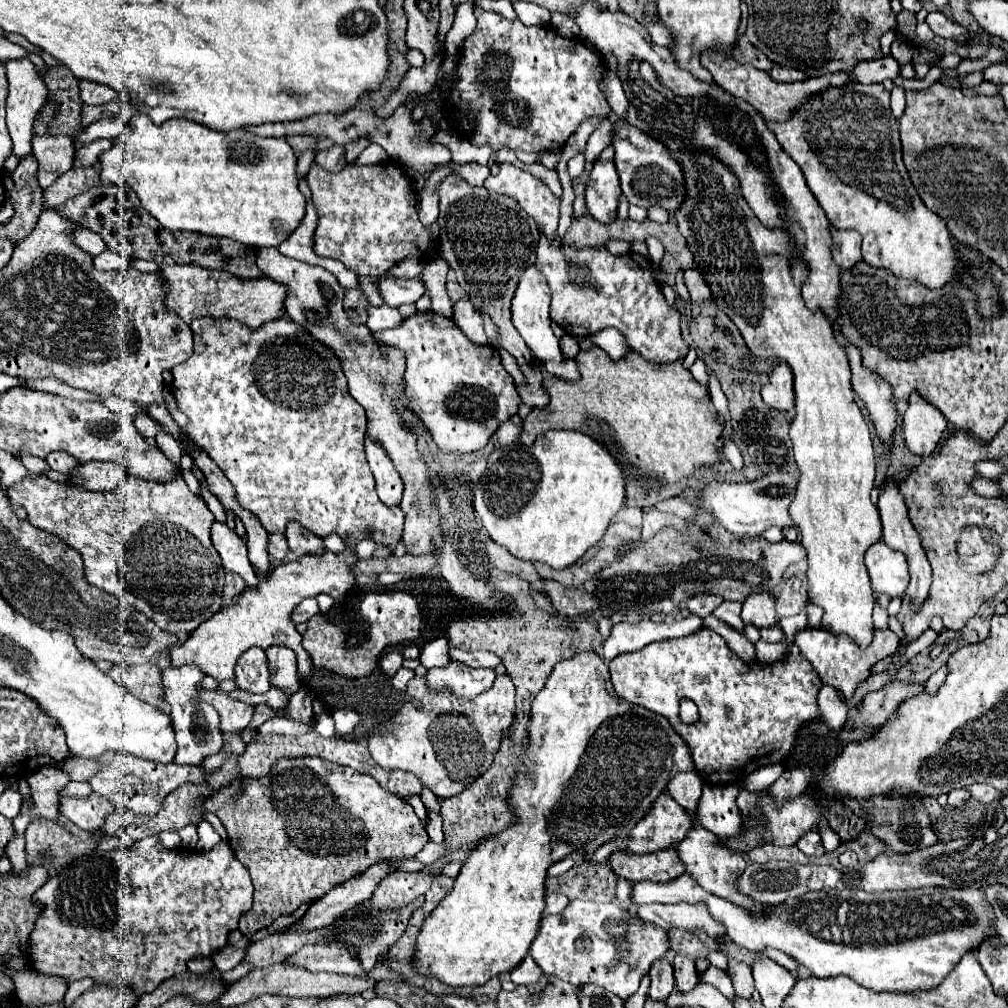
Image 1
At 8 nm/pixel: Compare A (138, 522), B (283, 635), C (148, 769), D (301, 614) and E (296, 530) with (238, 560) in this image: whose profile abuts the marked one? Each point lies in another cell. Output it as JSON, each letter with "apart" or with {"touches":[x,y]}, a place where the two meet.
{"A":{"touches":[215,547]},"B":{"touches":[255,585]},"C":"apart","D":"apart","E":"apart"}

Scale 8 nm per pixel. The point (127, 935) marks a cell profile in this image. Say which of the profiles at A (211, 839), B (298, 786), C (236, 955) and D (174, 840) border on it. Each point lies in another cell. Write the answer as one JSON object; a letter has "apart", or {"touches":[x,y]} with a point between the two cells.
{"A":{"touches":[209,849]},"B":{"touches":[250,879]},"C":{"touches":[218,949]},"D":{"touches":[165,846]}}

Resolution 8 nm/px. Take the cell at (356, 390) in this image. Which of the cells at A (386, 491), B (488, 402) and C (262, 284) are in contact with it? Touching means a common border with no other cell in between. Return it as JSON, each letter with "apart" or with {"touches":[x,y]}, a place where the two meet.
{"A":{"touches":[391,462]},"B":{"touches":[403,354]},"C":{"touches":[279,284]}}

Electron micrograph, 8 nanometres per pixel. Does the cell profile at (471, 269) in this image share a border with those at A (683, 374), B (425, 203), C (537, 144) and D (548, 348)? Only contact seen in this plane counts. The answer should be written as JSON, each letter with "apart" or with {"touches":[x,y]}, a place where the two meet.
{"A":{"touches":[546,393]},"B":{"touches":[437,197]},"C":"apart","D":{"touches":[510,314]}}

